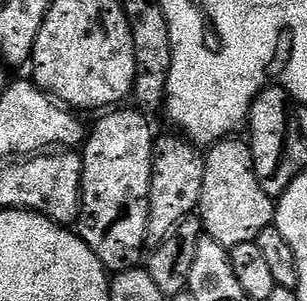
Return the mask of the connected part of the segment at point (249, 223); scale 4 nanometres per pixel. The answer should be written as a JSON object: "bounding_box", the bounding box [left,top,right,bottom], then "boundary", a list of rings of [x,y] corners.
{"bounding_box":[196,137,276,249],"boundary":[[[227,137],[213,144],[205,152],[206,164],[204,165],[204,189],[200,189],[200,201],[196,212],[202,221],[202,230],[209,238],[216,240],[227,249],[236,245],[244,245],[258,240],[260,233],[264,233],[275,222],[276,203],[264,193],[256,175],[249,142],[245,138]]]}

